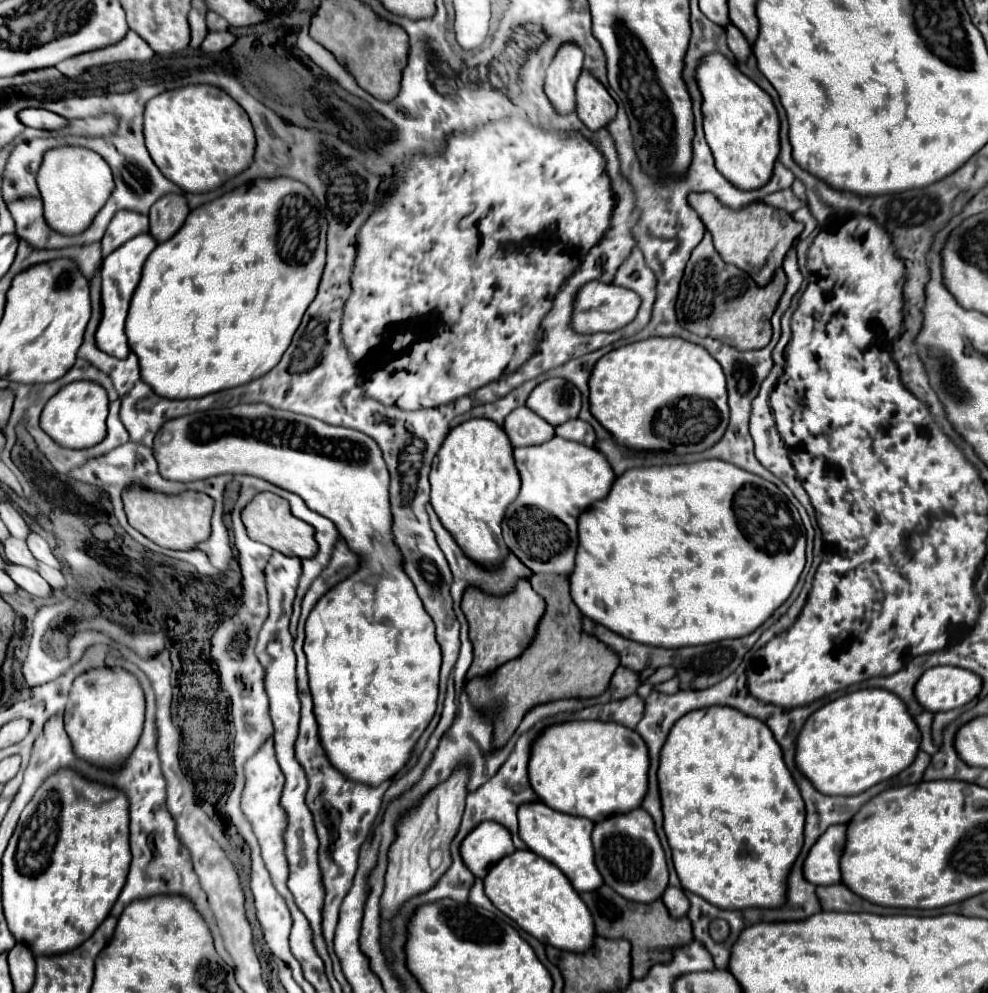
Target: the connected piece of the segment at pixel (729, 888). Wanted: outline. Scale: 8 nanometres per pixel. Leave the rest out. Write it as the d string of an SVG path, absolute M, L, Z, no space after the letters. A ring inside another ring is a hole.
M708 707L692 711L690 715L682 717L678 725L670 731L670 737L666 739L666 745L662 747L660 757L660 795L662 795L662 811L664 811L664 831L668 837L668 843L672 847L672 861L678 873L678 879L682 883L682 889L692 891L706 899L708 903L714 903L718 909L748 909L748 907L760 907L760 909L776 909L786 903L786 889L788 889L788 875L798 859L802 845L804 845L804 821L806 821L806 809L802 795L798 793L798 785L788 771L782 749L778 749L778 743L774 741L774 735L766 725L754 717L748 717L736 709L730 707Z

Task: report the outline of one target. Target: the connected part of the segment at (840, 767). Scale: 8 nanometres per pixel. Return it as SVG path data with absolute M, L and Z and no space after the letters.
M860 689L820 707L800 731L796 765L824 795L858 795L908 769L922 735L902 699L884 689Z

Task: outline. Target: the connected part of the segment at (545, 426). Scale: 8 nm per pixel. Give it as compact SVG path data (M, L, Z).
M528 407L514 409L514 413L504 419L502 427L514 449L526 445L540 445L554 437L554 427L536 413L532 413Z

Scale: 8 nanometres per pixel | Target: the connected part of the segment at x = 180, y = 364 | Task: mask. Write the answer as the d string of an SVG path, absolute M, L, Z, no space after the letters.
M276 177L276 179L260 179L248 185L248 189L236 189L232 193L226 193L212 203L207 203L199 208L190 211L186 223L182 229L166 243L158 243L158 247L150 253L150 257L144 263L140 285L132 297L130 311L126 317L126 335L130 349L138 355L142 381L154 389L160 397L170 399L194 399L204 397L222 389L238 387L244 383L250 383L262 375L266 375L270 369L278 365L284 351L288 349L292 335L296 333L304 311L316 297L316 289L320 283L320 275L324 269L326 259L326 217L322 215L322 209L318 201L314 199L312 191L294 179L288 177Z

